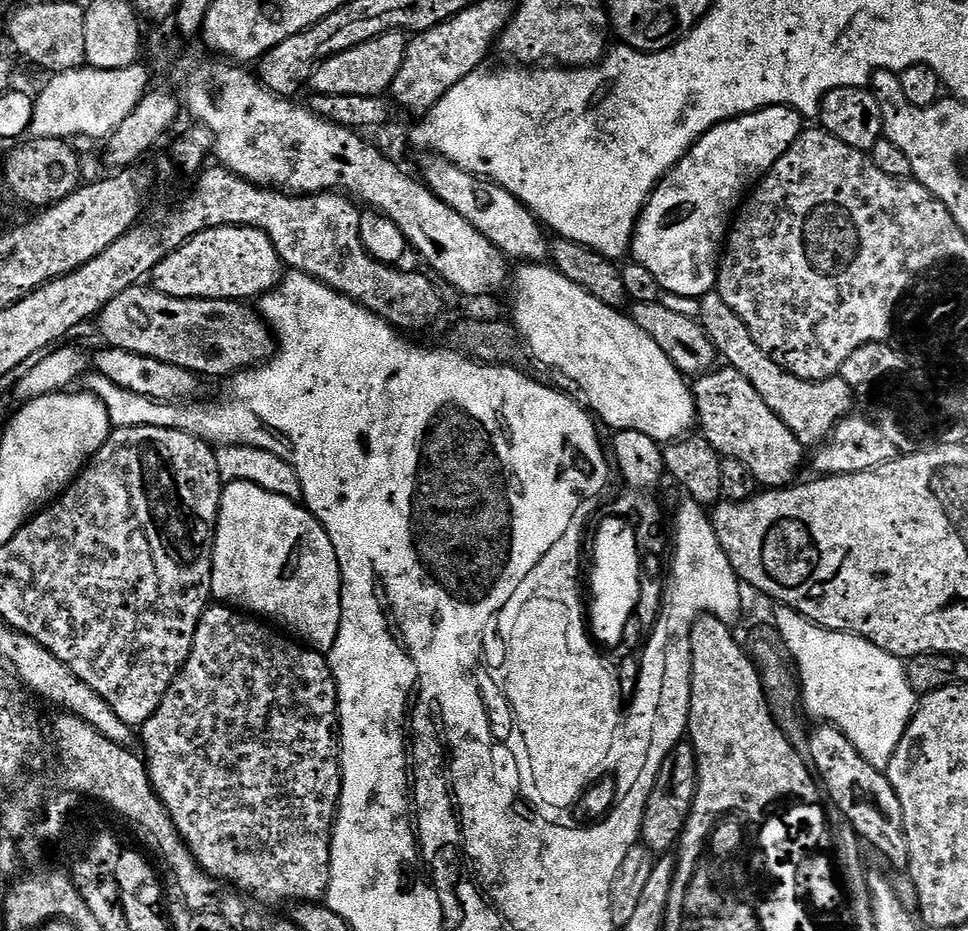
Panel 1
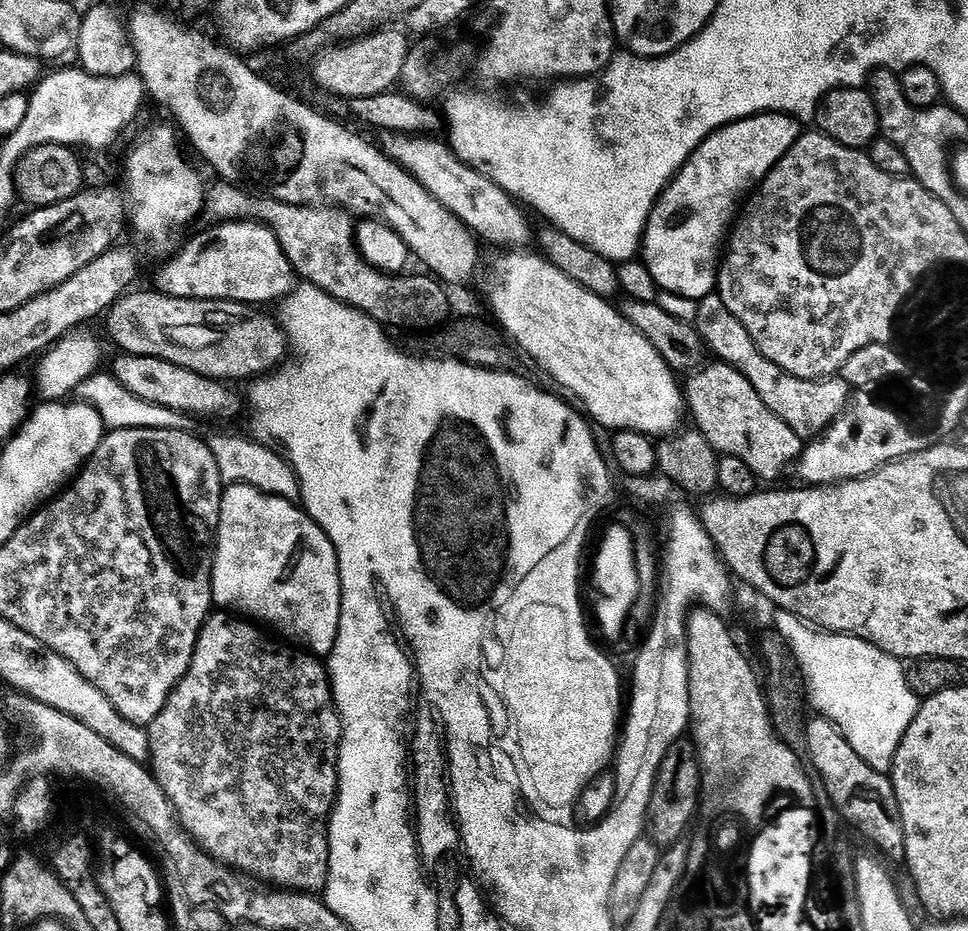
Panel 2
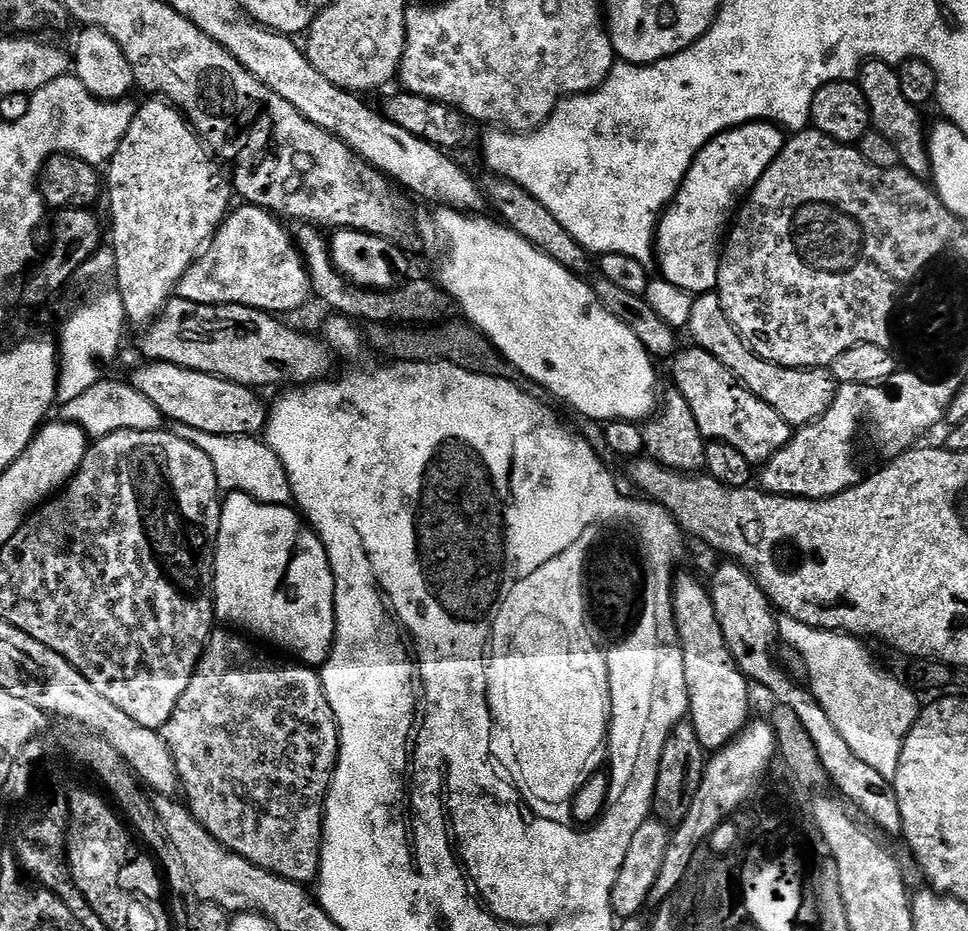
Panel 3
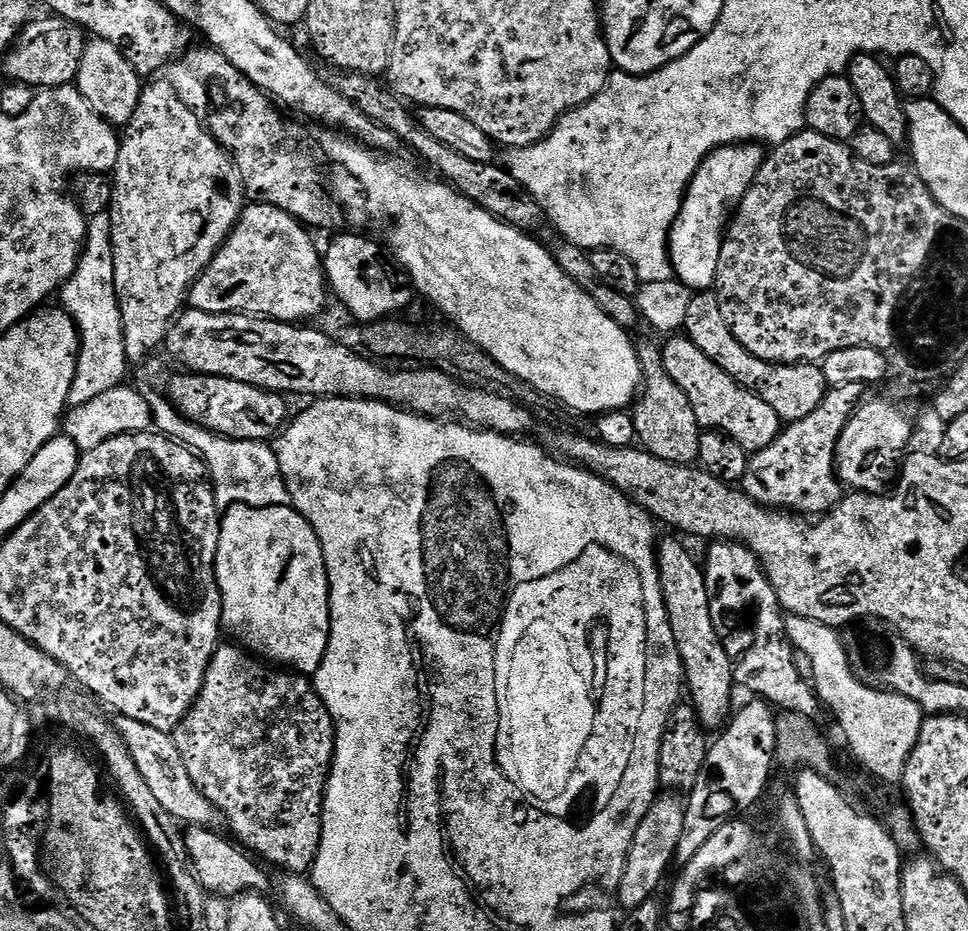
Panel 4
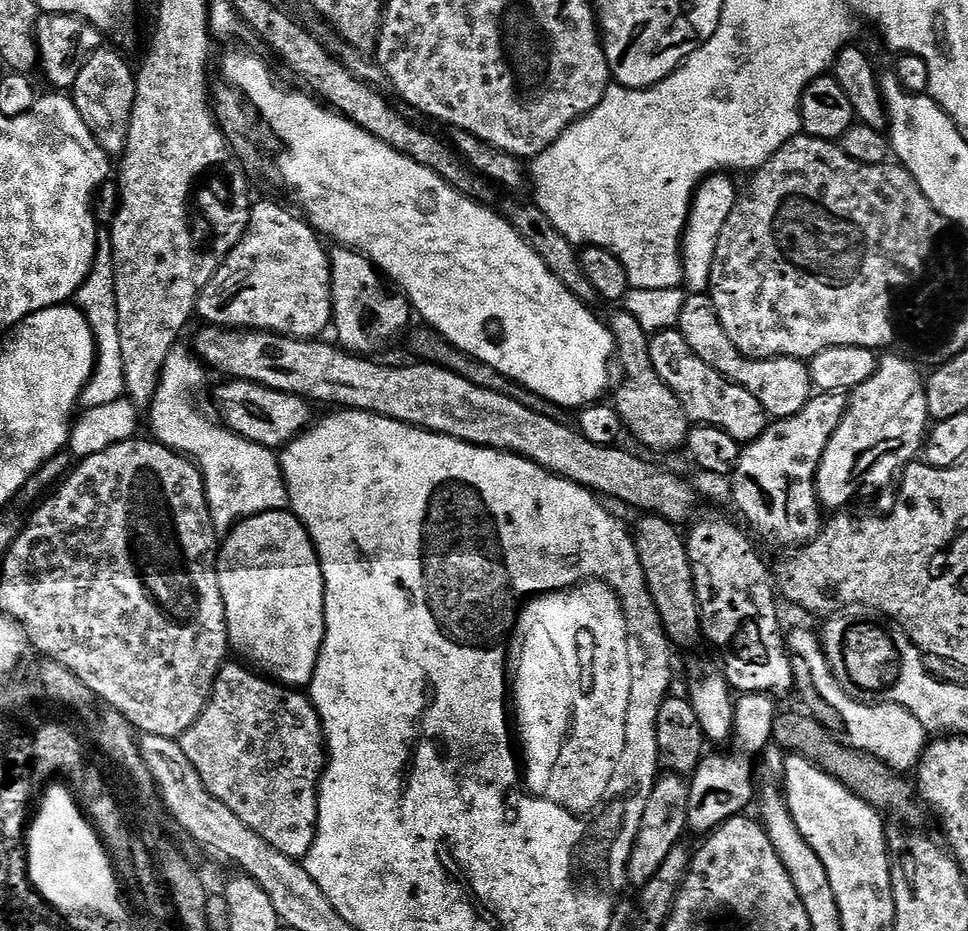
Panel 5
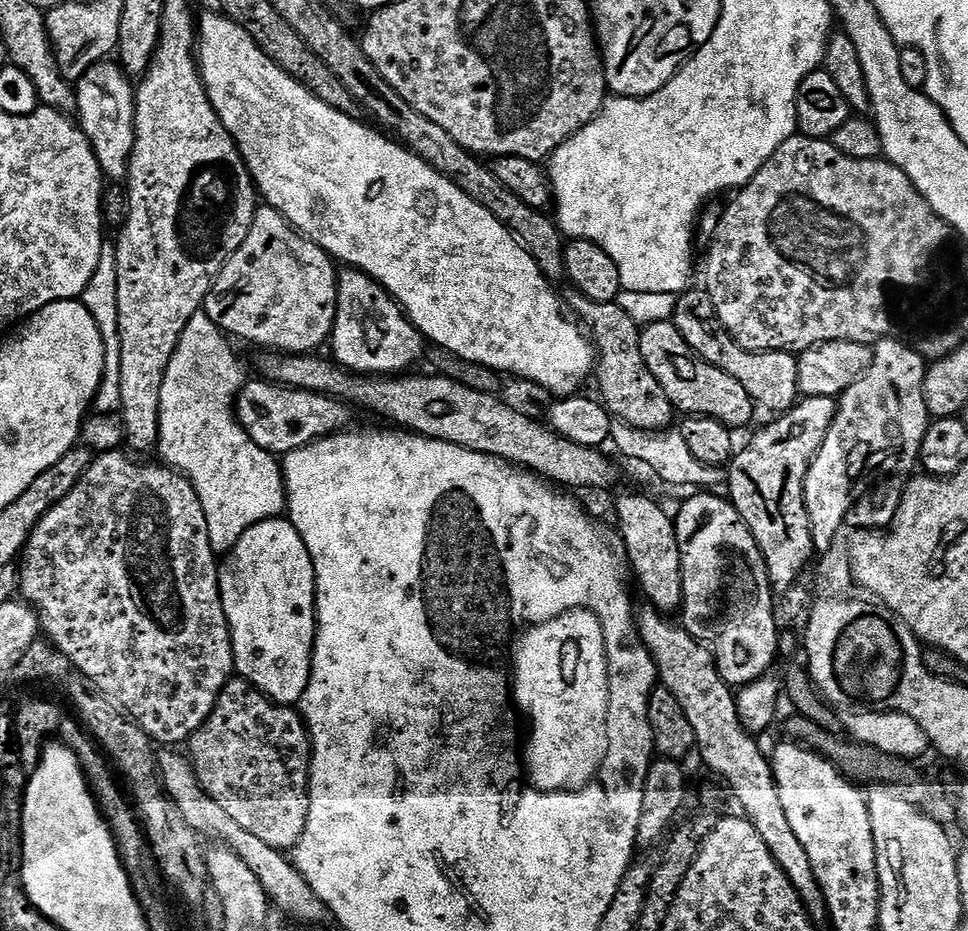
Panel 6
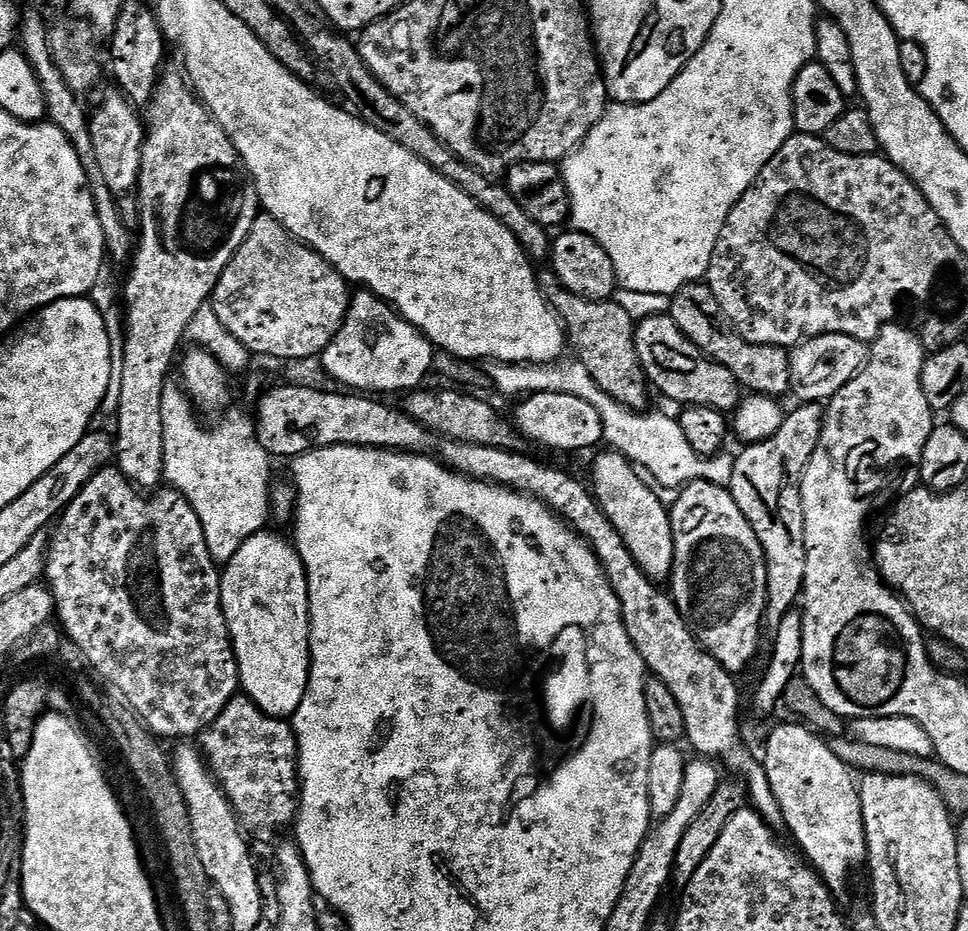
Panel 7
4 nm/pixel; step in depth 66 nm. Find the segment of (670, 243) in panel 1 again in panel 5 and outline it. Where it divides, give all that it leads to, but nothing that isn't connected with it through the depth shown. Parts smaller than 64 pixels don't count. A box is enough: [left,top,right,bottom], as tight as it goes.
[682,174,738,293]

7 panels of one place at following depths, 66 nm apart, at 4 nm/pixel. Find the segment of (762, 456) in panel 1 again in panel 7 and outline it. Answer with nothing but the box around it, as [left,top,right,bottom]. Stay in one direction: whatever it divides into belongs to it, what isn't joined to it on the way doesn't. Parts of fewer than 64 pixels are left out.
[635,315,742,414]

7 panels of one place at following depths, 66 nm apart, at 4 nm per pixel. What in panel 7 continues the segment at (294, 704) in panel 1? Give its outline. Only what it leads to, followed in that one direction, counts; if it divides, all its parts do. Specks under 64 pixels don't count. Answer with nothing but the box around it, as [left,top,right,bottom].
[198,694,300,840]

